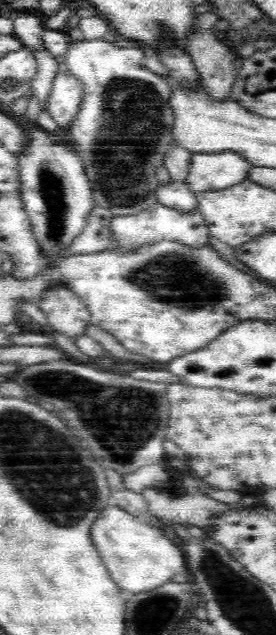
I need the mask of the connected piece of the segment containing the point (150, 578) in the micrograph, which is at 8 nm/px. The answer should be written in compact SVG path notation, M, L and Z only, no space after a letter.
M118 506L106 507L100 513L92 525L91 538L112 580L125 595L162 586L184 568L184 554L170 538L166 538L158 528L148 526L148 521L142 524L140 518L130 516Z

